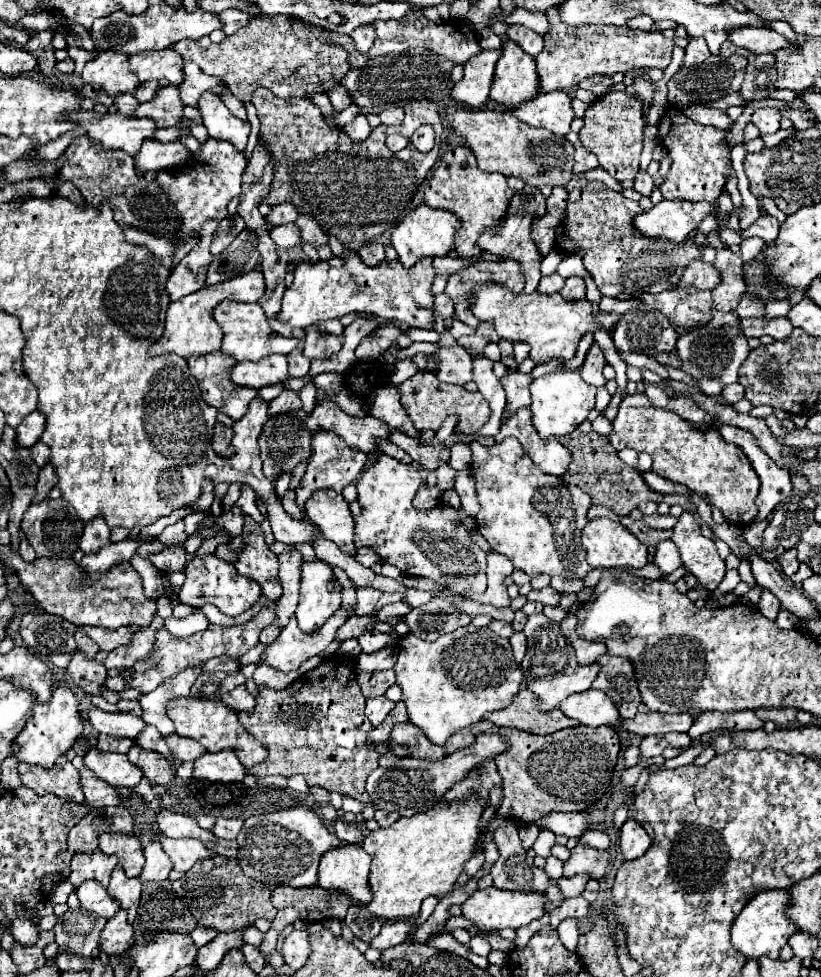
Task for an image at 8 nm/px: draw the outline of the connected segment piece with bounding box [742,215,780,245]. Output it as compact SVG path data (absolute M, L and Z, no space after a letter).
M762 215L752 227L748 227L742 237L760 237L766 245L774 245L776 243L776 237L778 237L778 229L780 229L780 223L772 217L772 215Z

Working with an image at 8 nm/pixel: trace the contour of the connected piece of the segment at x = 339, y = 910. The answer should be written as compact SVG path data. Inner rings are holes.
M278 885L272 891L272 905L276 907L278 913L276 913L276 917L272 921L272 927L268 929L268 933L264 934L264 943L260 947L262 955L268 955L268 953L272 953L275 950L277 939L286 925L292 925L298 919L310 921L310 923L324 921L324 919L344 919L348 907L352 905L352 901L348 897L344 897L344 895L328 897L328 893L324 889L320 889L318 885L316 887L300 887L300 889L294 889L290 885Z

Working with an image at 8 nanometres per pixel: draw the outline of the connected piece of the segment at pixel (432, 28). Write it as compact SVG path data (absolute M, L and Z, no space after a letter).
M416 7L416 13L408 13L408 17L402 17L400 21L374 21L372 23L376 29L376 39L372 49L368 51L368 57L376 55L386 55L386 53L400 53L410 47L426 47L446 59L452 59L454 63L466 63L472 55L480 53L478 37L472 29L466 27L466 23L434 23L428 21L422 15L422 9Z

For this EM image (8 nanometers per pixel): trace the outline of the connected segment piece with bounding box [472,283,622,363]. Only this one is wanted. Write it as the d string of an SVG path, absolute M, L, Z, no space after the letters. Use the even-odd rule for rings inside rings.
M480 283L472 311L480 321L492 319L496 331L500 337L506 337L510 341L524 341L530 349L530 359L534 363L544 363L550 359L572 359L578 347L578 341L586 333L596 333L598 329L604 329L612 333L622 319L616 313L604 313L598 311L594 315L592 305L588 299L580 301L568 301L560 293L556 295L542 295L538 291L534 293L512 293L504 285L496 283Z

